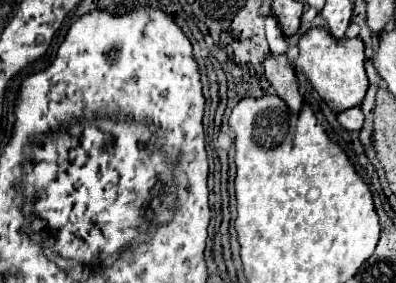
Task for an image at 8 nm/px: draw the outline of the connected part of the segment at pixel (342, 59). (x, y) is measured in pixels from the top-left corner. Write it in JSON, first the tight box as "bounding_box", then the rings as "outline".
{"bounding_box":[296,29,368,113],"outline":[[[310,29],[300,37],[298,47],[300,55],[296,65],[304,71],[306,79],[314,85],[314,89],[330,105],[330,109],[340,113],[350,107],[362,105],[368,91],[368,77],[364,71],[364,43],[360,37],[334,39],[326,29]]]}

